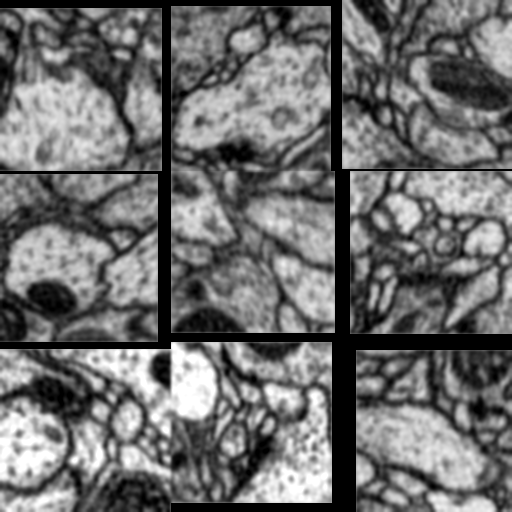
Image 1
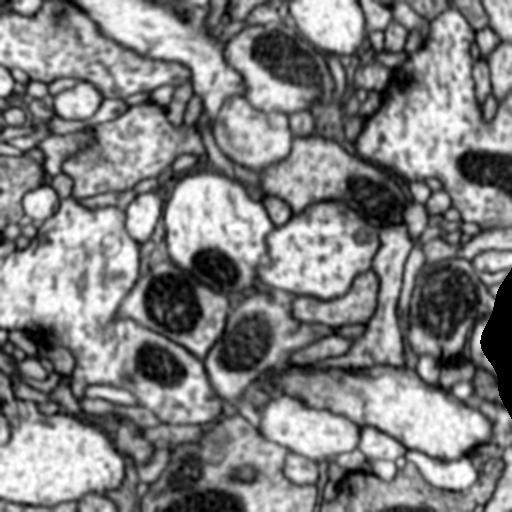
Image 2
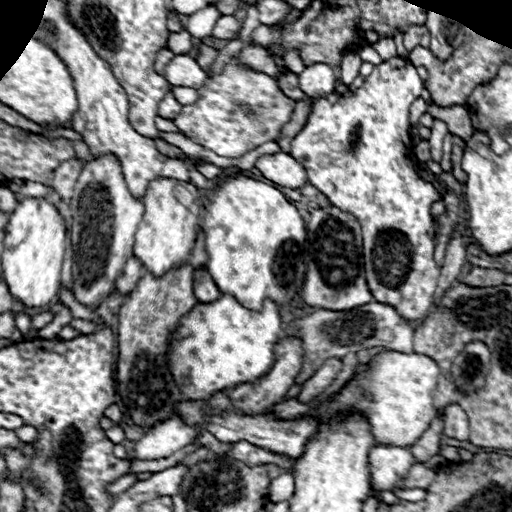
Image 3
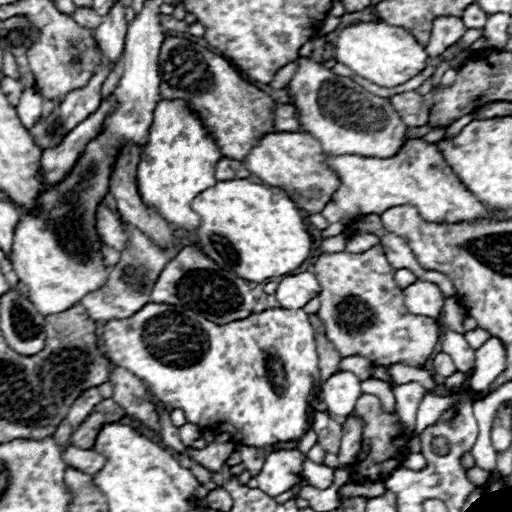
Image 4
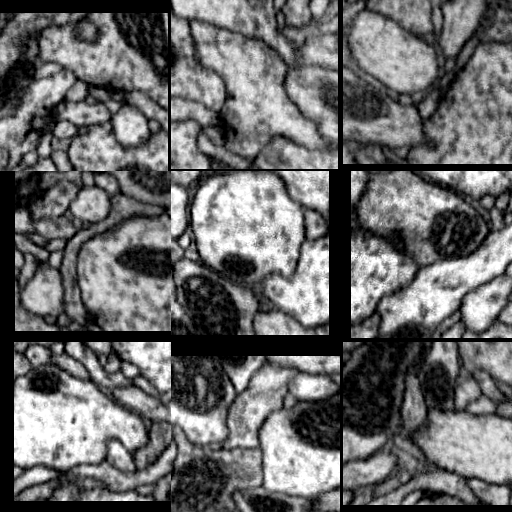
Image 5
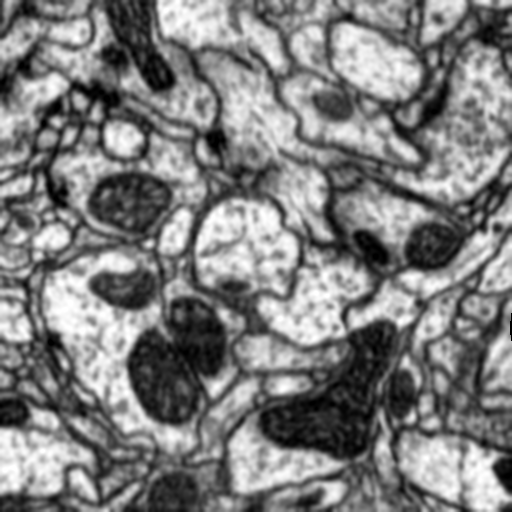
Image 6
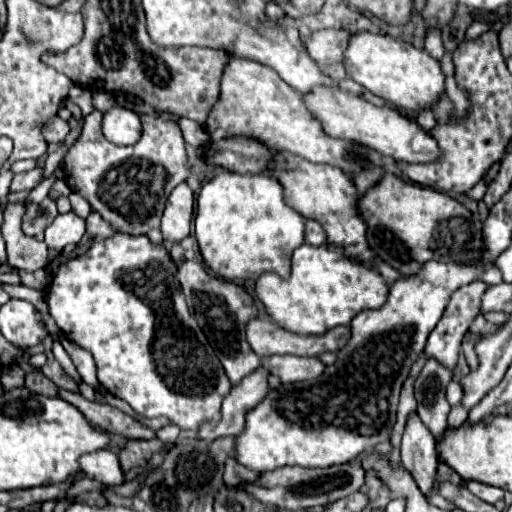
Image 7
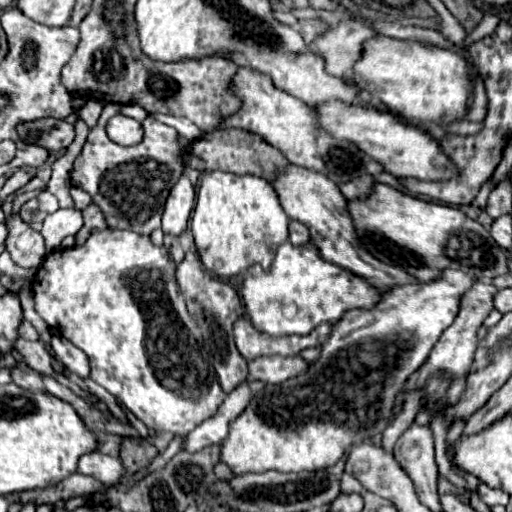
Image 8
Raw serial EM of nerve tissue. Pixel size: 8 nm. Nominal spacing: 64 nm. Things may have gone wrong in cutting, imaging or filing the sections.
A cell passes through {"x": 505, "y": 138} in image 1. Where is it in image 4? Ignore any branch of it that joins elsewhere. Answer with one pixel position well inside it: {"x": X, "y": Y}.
{"x": 286, "y": 119}

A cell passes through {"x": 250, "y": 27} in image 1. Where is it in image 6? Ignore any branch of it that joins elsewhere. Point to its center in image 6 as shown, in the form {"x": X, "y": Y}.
{"x": 55, "y": 239}

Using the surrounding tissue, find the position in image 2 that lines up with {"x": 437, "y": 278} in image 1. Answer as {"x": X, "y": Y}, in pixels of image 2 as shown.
{"x": 35, "y": 133}

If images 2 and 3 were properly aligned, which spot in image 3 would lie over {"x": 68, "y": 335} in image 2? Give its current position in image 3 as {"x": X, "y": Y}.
{"x": 398, "y": 170}

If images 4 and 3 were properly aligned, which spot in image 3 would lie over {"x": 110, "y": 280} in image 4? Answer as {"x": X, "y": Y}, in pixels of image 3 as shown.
{"x": 375, "y": 341}

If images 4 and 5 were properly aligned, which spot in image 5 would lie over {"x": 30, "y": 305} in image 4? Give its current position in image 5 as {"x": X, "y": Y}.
{"x": 284, "y": 496}

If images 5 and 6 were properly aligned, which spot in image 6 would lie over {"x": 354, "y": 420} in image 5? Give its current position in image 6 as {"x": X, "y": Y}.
{"x": 327, "y": 440}

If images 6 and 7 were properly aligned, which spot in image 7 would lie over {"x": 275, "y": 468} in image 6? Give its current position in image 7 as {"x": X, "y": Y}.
{"x": 300, "y": 449}

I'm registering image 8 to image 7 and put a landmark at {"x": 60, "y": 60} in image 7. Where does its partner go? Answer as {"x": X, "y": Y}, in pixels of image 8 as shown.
{"x": 56, "y": 76}

